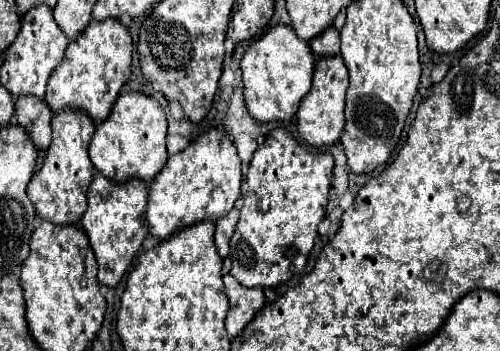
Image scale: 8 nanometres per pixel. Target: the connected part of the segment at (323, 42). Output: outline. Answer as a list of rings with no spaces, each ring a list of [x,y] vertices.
[[[331,26],[327,32],[319,34],[313,42],[309,42],[311,52],[315,54],[315,58],[331,58],[331,56],[339,56],[339,34],[337,30]]]

